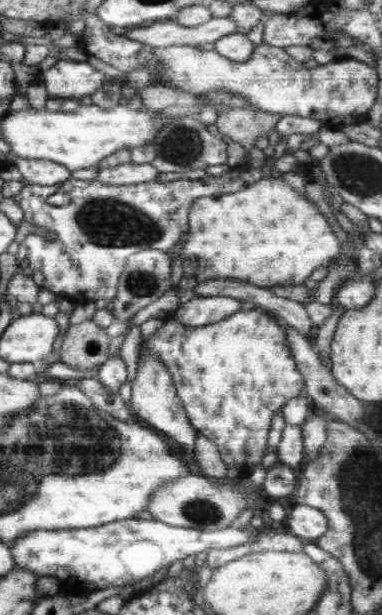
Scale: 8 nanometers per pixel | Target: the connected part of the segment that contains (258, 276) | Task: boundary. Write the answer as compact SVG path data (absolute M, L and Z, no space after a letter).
M266 176L241 191L195 199L189 210L188 227L187 241L180 255L183 277L173 288L177 295L217 278L239 279L263 288L302 285L309 282L315 270L329 266L342 249L316 205L285 183L283 178Z

